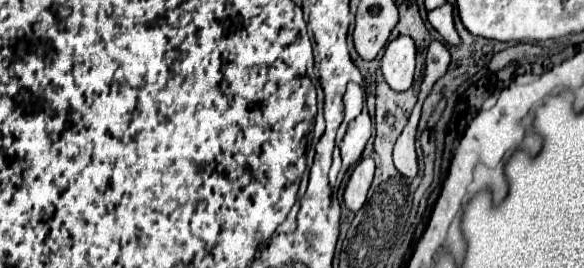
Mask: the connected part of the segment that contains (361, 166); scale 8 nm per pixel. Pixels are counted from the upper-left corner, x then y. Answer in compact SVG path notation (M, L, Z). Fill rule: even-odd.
M371 157L367 159L361 159L357 163L357 167L353 169L347 185L345 185L345 193L343 193L343 199L345 199L345 205L351 209L351 211L359 211L367 199L367 191L369 191L369 185L373 181L373 173L375 173L375 163Z

